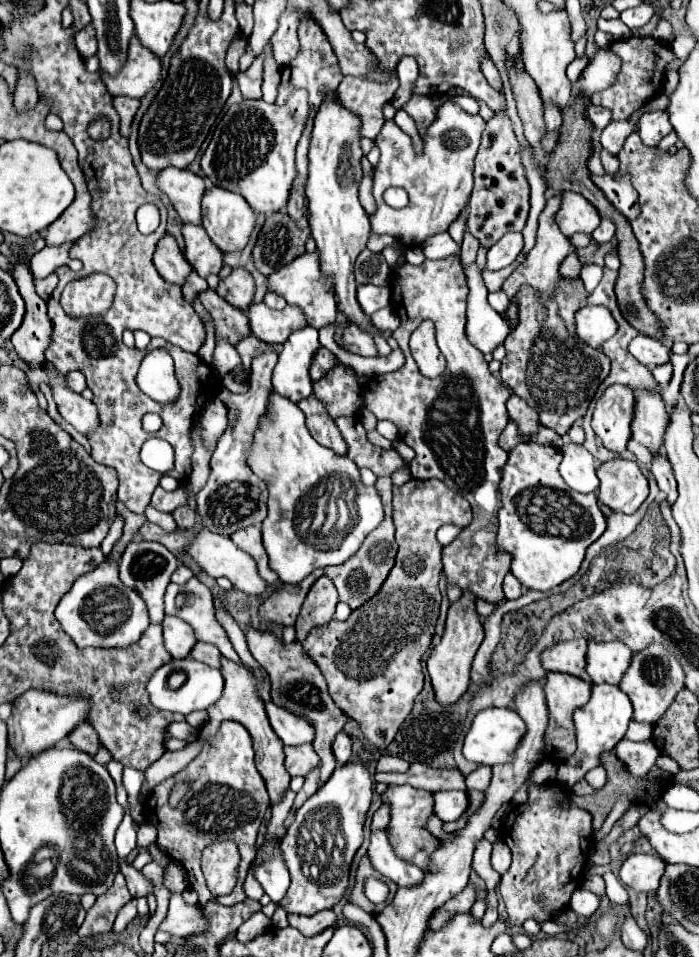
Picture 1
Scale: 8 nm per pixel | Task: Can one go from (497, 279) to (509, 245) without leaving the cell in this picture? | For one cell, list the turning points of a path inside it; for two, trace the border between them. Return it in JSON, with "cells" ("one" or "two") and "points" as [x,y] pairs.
{"cells":"two","points":[[485,271],[501,270],[502,268],[505,268],[506,266],[512,264],[512,262],[515,262],[518,259],[518,256],[522,253]]}

